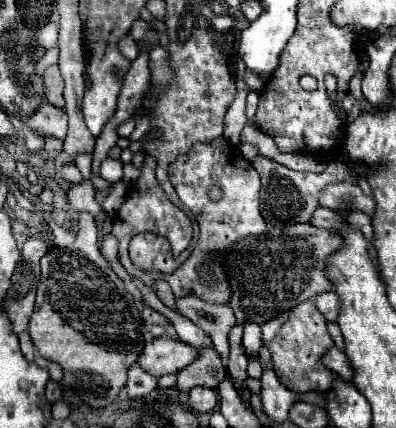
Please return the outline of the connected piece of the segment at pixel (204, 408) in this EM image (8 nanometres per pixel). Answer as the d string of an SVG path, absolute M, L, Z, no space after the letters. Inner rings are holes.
M194 386L190 390L190 408L194 412L212 412L218 404L218 392L204 386Z

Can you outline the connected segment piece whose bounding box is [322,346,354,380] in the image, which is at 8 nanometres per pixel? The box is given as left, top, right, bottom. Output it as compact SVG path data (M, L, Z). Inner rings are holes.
M332 346L326 352L326 358L322 358L322 366L328 366L328 370L334 370L342 380L352 380L352 376L354 376L348 356L342 350L338 350L336 346Z

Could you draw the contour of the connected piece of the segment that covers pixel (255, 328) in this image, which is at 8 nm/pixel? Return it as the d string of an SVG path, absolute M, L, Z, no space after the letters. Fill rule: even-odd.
M246 322L244 324L244 336L242 336L242 344L248 352L256 354L262 346L262 338L260 338L260 326L254 322Z

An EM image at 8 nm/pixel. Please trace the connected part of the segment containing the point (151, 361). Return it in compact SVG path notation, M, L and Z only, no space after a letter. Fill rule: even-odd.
M160 336L144 346L138 364L144 366L154 376L164 376L180 372L182 368L192 364L198 358L198 354L200 352L196 348L182 340Z

